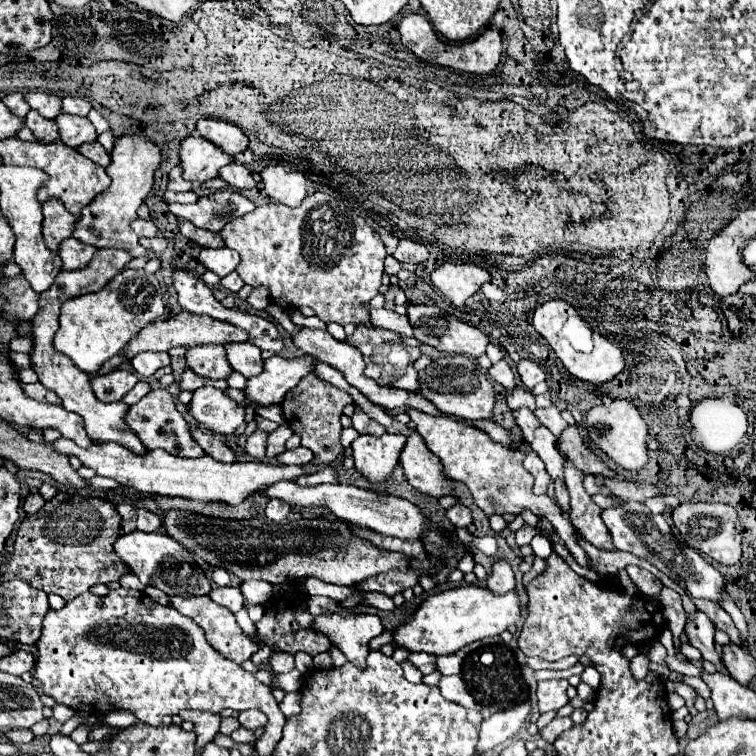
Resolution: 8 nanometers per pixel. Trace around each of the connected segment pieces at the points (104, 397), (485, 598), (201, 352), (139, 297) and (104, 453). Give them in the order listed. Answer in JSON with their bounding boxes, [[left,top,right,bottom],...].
[[90,369,140,403],[394,585,520,655],[186,345,232,379],[54,269,166,373],[52,439,306,505]]

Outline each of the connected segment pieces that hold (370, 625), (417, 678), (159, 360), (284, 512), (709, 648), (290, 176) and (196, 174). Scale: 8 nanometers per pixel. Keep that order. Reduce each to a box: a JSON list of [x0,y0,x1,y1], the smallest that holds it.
[[314,613,384,669],[402,661,422,683],[130,353,170,377],[266,499,290,521],[684,611,724,673],[262,165,306,207],[180,135,234,183]]

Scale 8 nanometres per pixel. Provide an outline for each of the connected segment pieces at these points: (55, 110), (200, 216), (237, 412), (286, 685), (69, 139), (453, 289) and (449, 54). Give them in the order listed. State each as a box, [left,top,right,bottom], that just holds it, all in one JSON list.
[[24,93,62,119],[168,189,256,233],[188,387,246,435],[272,669,302,693],[56,115,96,149],[430,263,490,307],[398,15,502,75]]

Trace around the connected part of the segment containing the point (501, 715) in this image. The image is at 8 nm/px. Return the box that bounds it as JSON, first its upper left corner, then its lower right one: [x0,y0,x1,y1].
[478,703,530,755]

